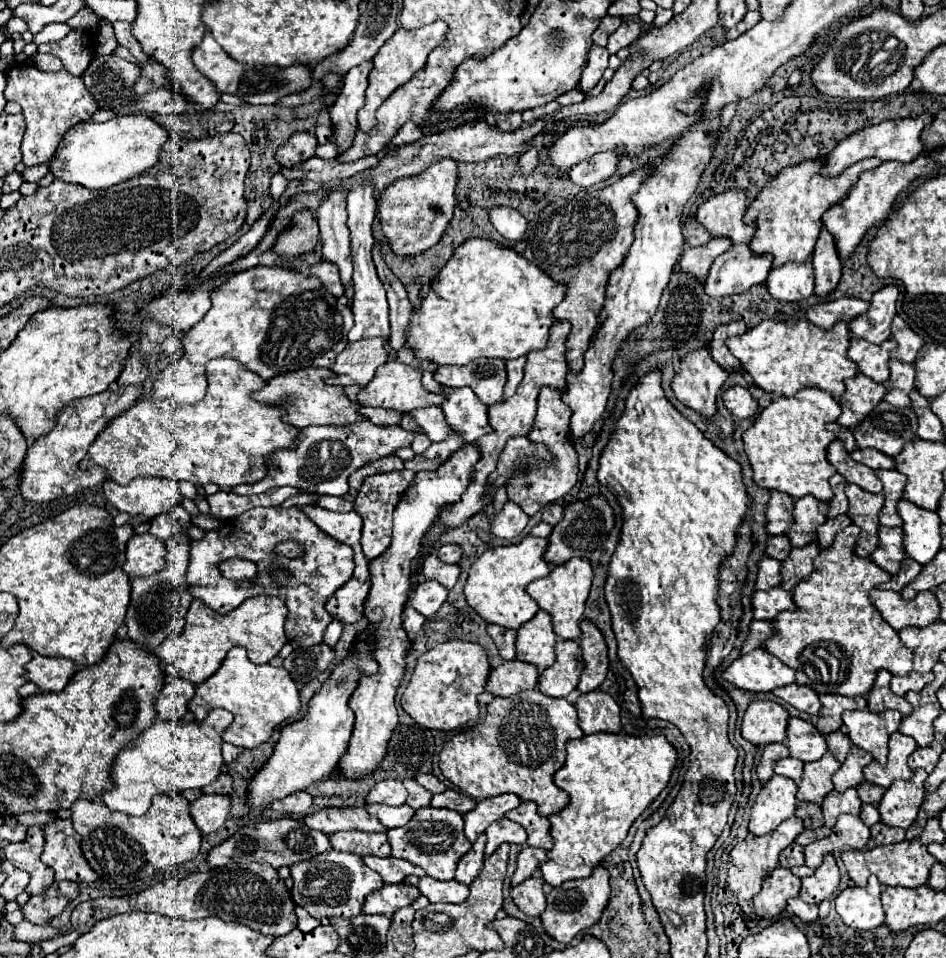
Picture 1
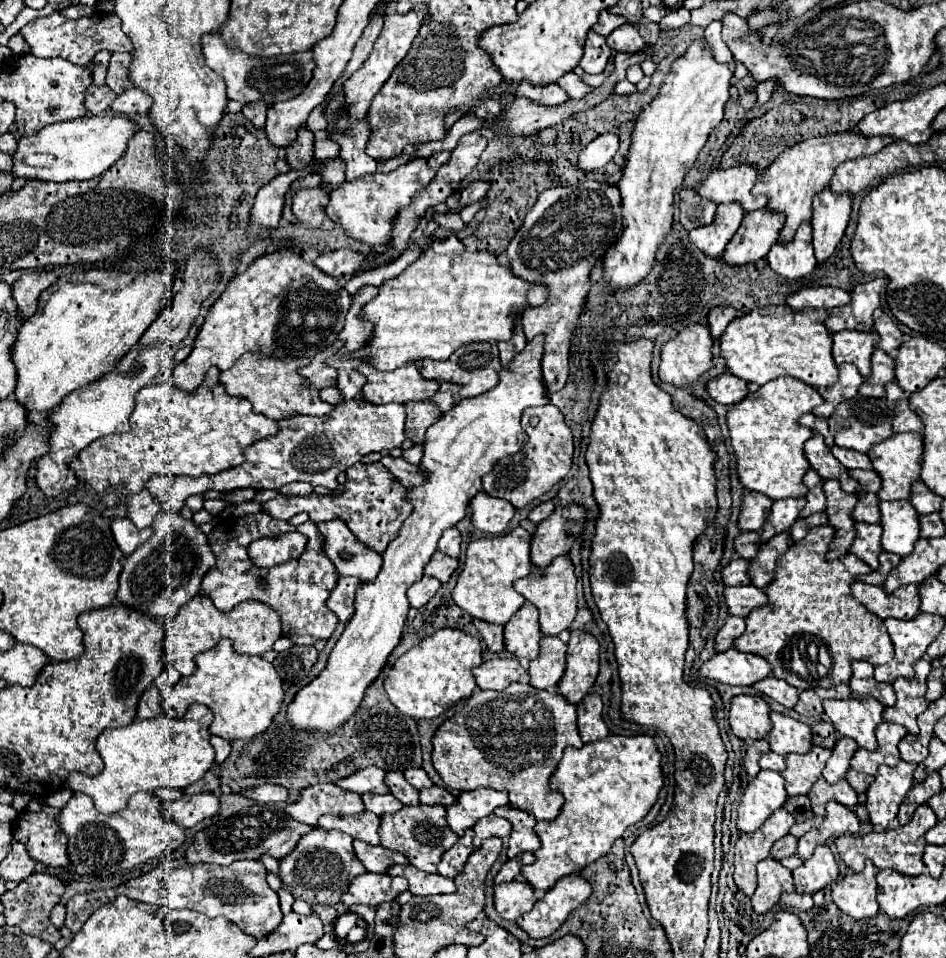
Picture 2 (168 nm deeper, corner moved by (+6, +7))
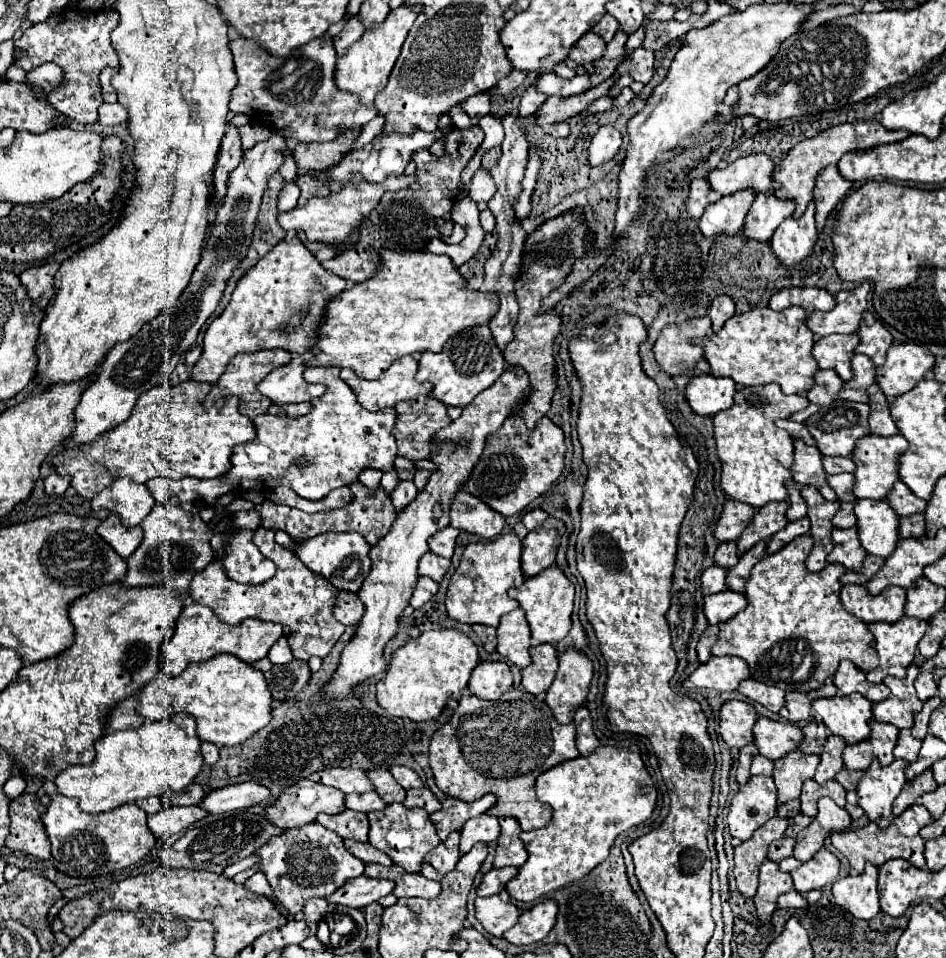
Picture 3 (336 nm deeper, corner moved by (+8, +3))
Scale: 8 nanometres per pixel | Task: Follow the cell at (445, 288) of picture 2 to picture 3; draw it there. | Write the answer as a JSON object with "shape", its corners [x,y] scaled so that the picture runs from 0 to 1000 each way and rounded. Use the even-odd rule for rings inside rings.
{"shape":[[[453,261],[445,263],[405,263],[405,273],[399,288],[384,296],[375,296],[371,303],[358,307],[346,319],[344,336],[337,342],[335,367],[325,382],[356,382],[371,384],[382,395],[396,397],[418,376],[439,367],[466,367],[470,357],[487,344],[511,340],[519,336],[519,330],[527,324],[527,309],[523,305],[506,305],[494,301],[494,290],[479,278],[475,267],[464,267]]]}

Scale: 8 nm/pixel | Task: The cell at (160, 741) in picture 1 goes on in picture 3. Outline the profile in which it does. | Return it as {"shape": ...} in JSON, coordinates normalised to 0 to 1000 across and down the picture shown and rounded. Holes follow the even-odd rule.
{"shape":[[[189,743],[172,754],[158,754],[143,762],[113,764],[100,775],[100,783],[103,783],[100,795],[88,802],[86,800],[69,802],[58,812],[58,820],[67,831],[84,833],[84,843],[92,850],[115,848],[124,841],[130,841],[134,837],[143,837],[149,833],[158,833],[158,831],[177,831],[177,829],[196,825],[204,816],[204,812],[212,806],[217,795],[210,779],[212,779],[212,772],[206,764],[206,747],[198,743]]]}

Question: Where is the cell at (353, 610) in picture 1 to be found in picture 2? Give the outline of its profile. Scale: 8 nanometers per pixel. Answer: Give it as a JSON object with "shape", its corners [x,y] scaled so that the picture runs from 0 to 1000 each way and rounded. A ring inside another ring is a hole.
{"shape":[[[358,603],[354,616],[350,618],[346,633],[358,643],[360,649],[369,649],[373,645],[373,630],[375,630],[375,616],[379,605],[373,603]]]}

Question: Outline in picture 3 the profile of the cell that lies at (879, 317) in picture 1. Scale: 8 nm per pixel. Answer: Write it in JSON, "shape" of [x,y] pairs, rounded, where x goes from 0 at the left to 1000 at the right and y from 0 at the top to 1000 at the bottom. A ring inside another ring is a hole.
{"shape":[[[919,294],[902,303],[887,305],[883,309],[885,319],[878,326],[859,326],[855,328],[853,340],[859,344],[862,351],[876,351],[876,349],[904,349],[912,334],[912,326],[916,324],[916,309],[919,309]]]}

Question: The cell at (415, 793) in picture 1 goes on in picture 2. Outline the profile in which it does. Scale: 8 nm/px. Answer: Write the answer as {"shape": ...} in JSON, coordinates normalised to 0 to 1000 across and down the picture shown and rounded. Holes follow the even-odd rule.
{"shape":[[[409,806],[407,808],[407,818],[411,820],[411,827],[424,837],[432,841],[443,839],[443,827],[426,812],[426,806]]]}

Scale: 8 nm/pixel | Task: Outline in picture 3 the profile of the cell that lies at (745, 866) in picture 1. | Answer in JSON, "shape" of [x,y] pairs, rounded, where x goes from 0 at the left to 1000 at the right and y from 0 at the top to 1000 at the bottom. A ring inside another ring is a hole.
{"shape":[[[817,852],[811,860],[807,860],[807,864],[802,864],[802,868],[798,868],[798,873],[794,873],[792,879],[783,879],[781,883],[777,883],[777,919],[779,919],[779,927],[788,937],[796,937],[800,931],[800,912],[802,912],[802,904],[811,894],[811,885],[817,877],[830,873],[830,864],[832,864],[834,856],[826,854],[826,852]]]}

